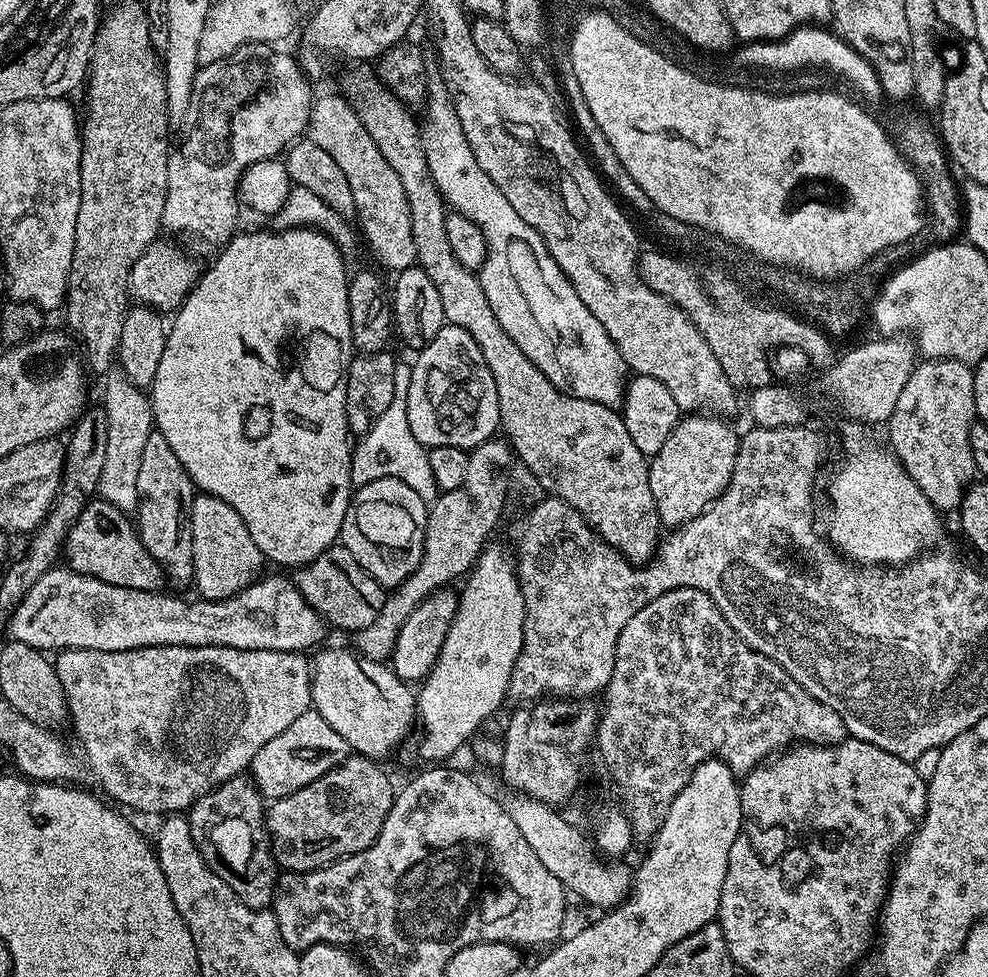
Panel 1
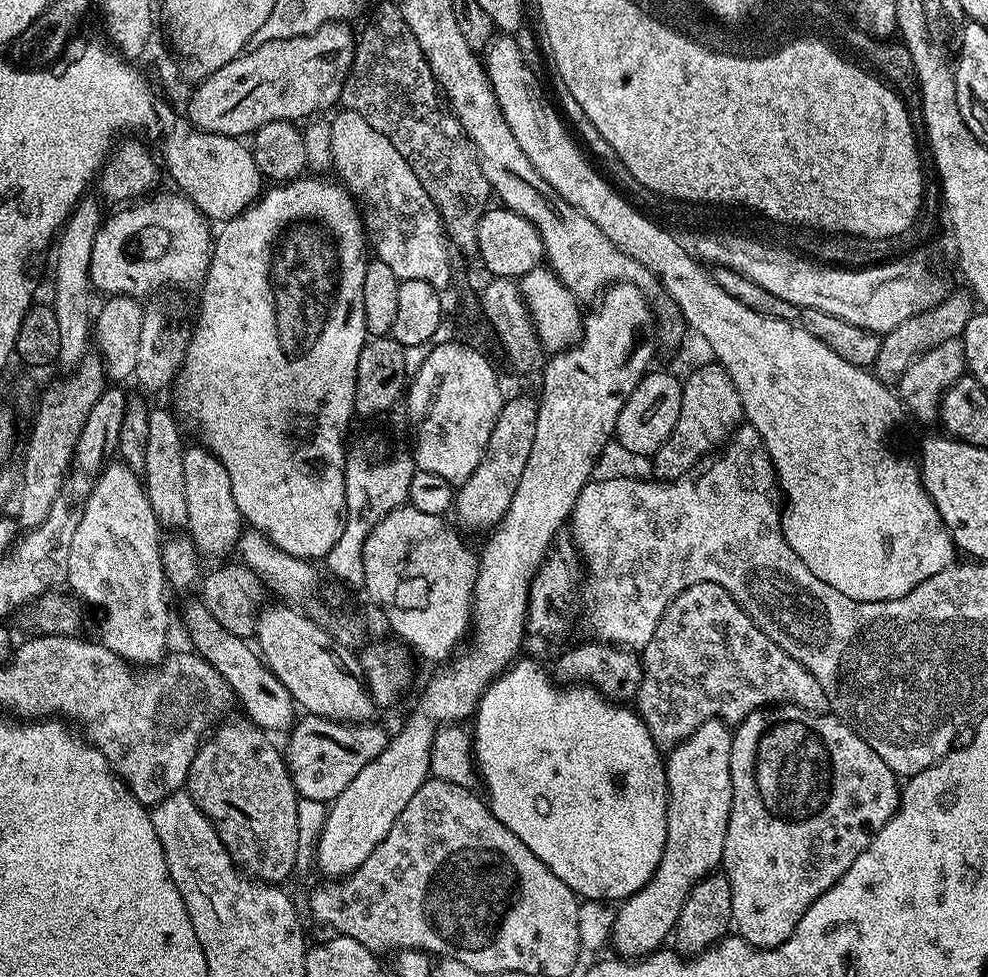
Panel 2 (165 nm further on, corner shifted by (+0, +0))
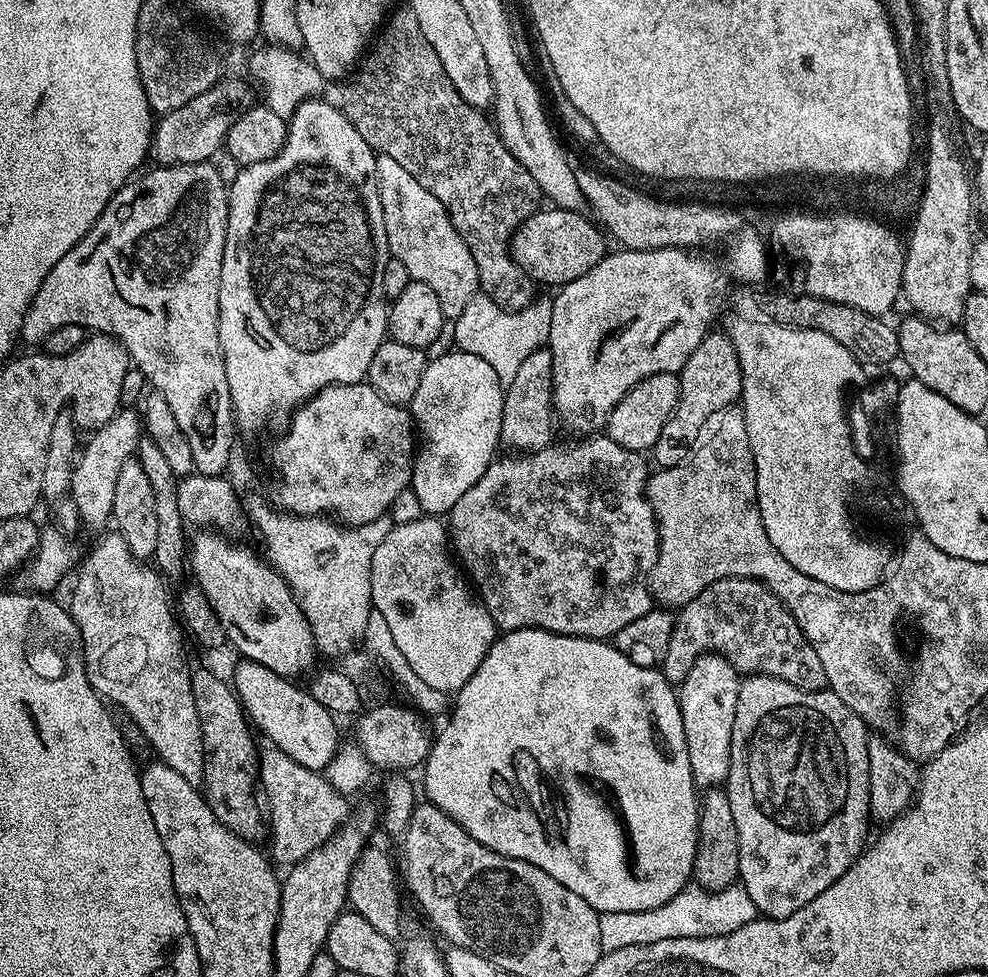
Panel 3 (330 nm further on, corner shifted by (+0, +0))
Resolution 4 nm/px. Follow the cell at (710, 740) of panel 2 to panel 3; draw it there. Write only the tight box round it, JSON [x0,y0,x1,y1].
[678,654,741,786]

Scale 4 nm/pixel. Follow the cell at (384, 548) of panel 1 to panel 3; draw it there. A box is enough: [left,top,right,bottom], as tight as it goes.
[370,514,498,694]

